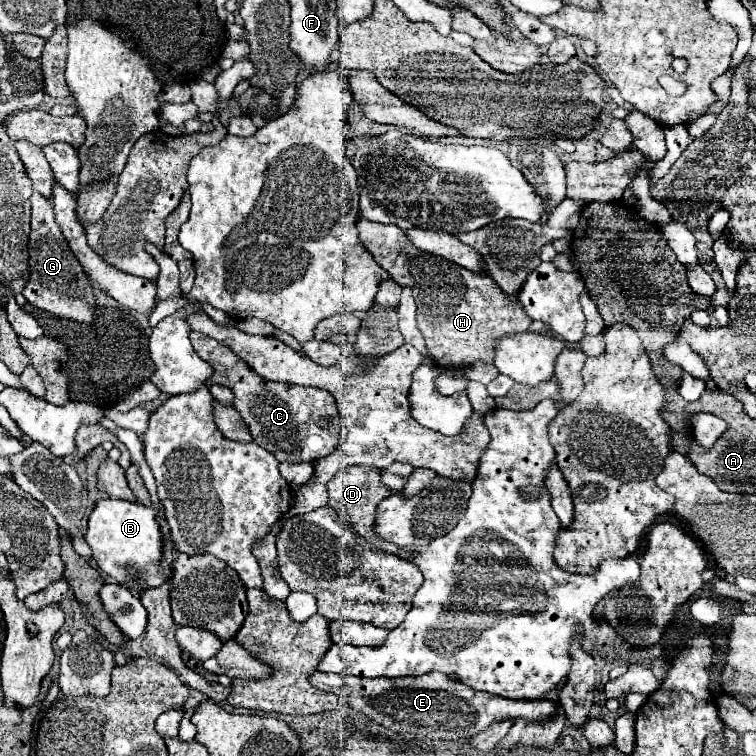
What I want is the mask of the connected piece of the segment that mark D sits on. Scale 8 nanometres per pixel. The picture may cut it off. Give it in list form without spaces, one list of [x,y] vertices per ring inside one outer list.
[[[345,466],[343,470],[339,470],[333,480],[327,484],[329,490],[329,506],[335,508],[335,512],[339,514],[339,518],[343,522],[349,522],[353,526],[353,532],[359,534],[361,538],[369,540],[375,548],[387,552],[387,554],[395,554],[397,546],[377,538],[373,526],[375,526],[375,508],[379,504],[379,500],[387,498],[391,492],[389,488],[381,482],[381,472],[379,468],[371,468],[371,466]]]

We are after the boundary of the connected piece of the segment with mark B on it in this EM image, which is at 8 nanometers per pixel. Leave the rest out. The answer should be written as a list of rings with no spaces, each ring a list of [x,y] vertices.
[[[105,498],[99,500],[91,512],[89,530],[85,534],[97,566],[109,576],[111,582],[129,588],[137,598],[141,598],[145,590],[165,584],[165,576],[161,574],[163,534],[159,522],[155,520],[155,512],[155,508],[147,508],[137,502]]]

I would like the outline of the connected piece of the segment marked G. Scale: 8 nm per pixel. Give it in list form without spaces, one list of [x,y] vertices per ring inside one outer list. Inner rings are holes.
[[[31,194],[31,234],[29,234],[29,282],[23,288],[23,296],[29,304],[67,320],[81,324],[93,324],[95,320],[95,288],[73,250],[69,248],[59,224],[55,222],[55,212],[51,200]]]

